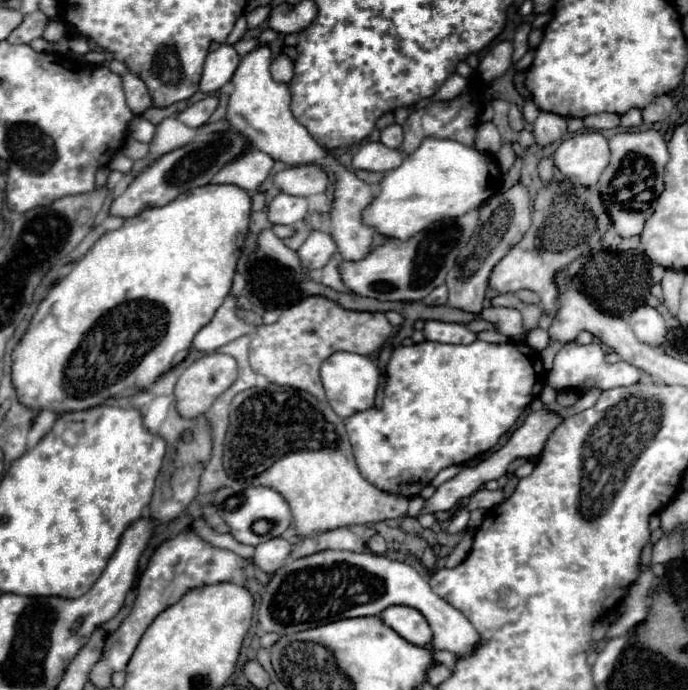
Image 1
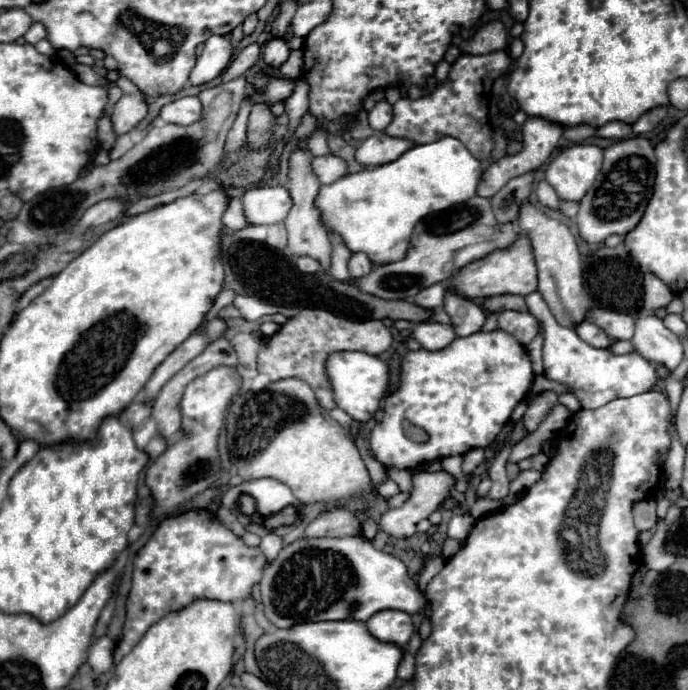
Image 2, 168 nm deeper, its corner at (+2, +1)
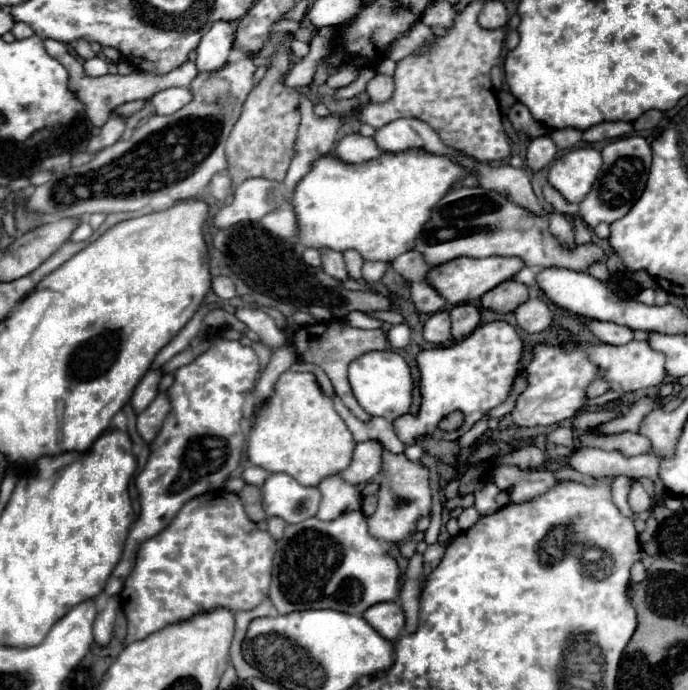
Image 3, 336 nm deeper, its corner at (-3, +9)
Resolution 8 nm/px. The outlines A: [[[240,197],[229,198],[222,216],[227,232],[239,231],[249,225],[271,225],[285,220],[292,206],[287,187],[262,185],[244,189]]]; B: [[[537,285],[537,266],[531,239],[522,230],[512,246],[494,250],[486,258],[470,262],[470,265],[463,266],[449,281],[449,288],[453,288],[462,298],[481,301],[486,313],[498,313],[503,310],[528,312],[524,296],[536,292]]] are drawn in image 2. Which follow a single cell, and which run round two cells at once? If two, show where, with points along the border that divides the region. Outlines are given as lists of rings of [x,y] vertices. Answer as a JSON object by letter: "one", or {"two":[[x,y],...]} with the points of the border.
{"A":{"two":[[240,197],[242,212],[250,224]]},"B":{"two":[[523,296],[520,294],[504,293],[491,295],[480,300]]}}

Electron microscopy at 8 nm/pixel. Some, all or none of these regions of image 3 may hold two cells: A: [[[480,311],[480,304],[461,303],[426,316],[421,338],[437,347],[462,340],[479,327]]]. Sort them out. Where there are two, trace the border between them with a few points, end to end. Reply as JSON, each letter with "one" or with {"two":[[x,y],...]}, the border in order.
{"A":{"two":[[448,309],[450,325],[452,341]]}}

